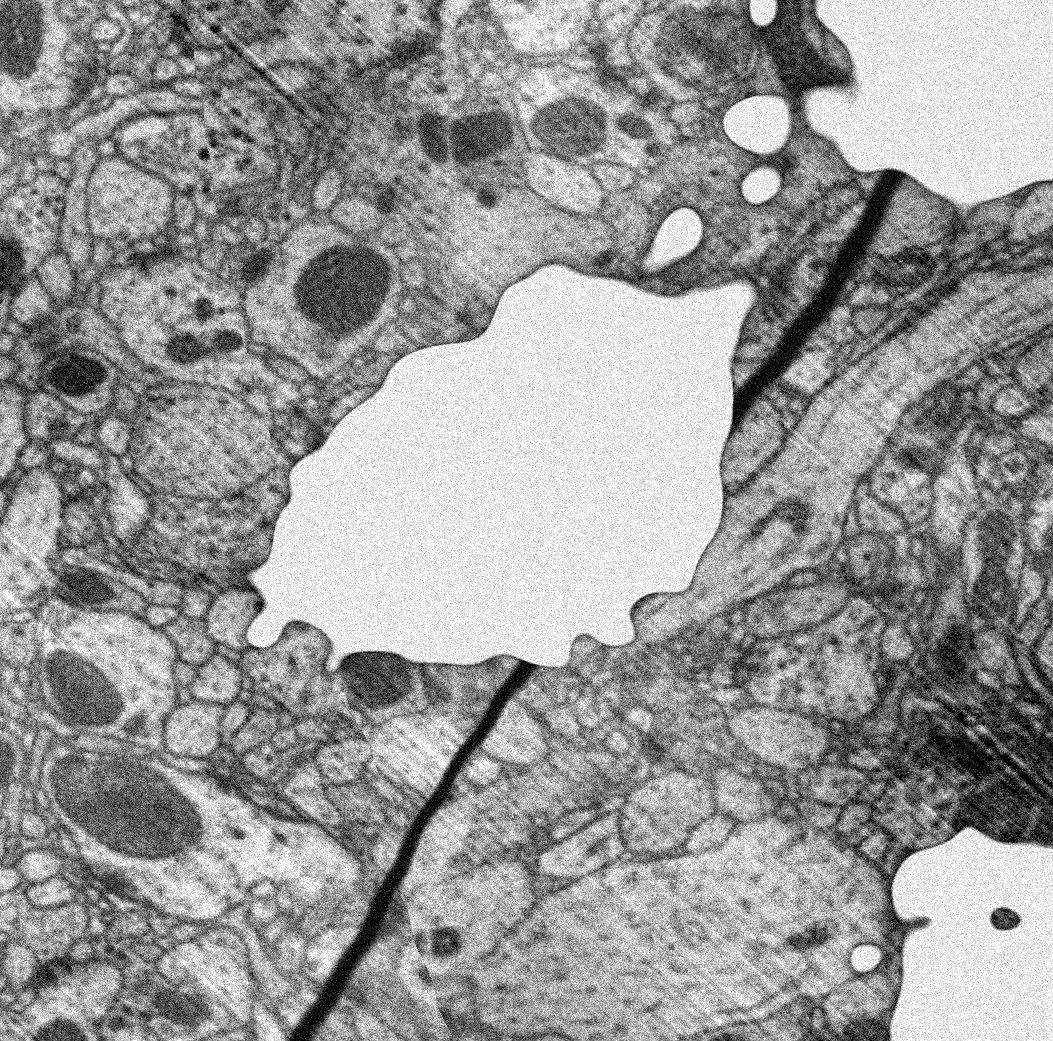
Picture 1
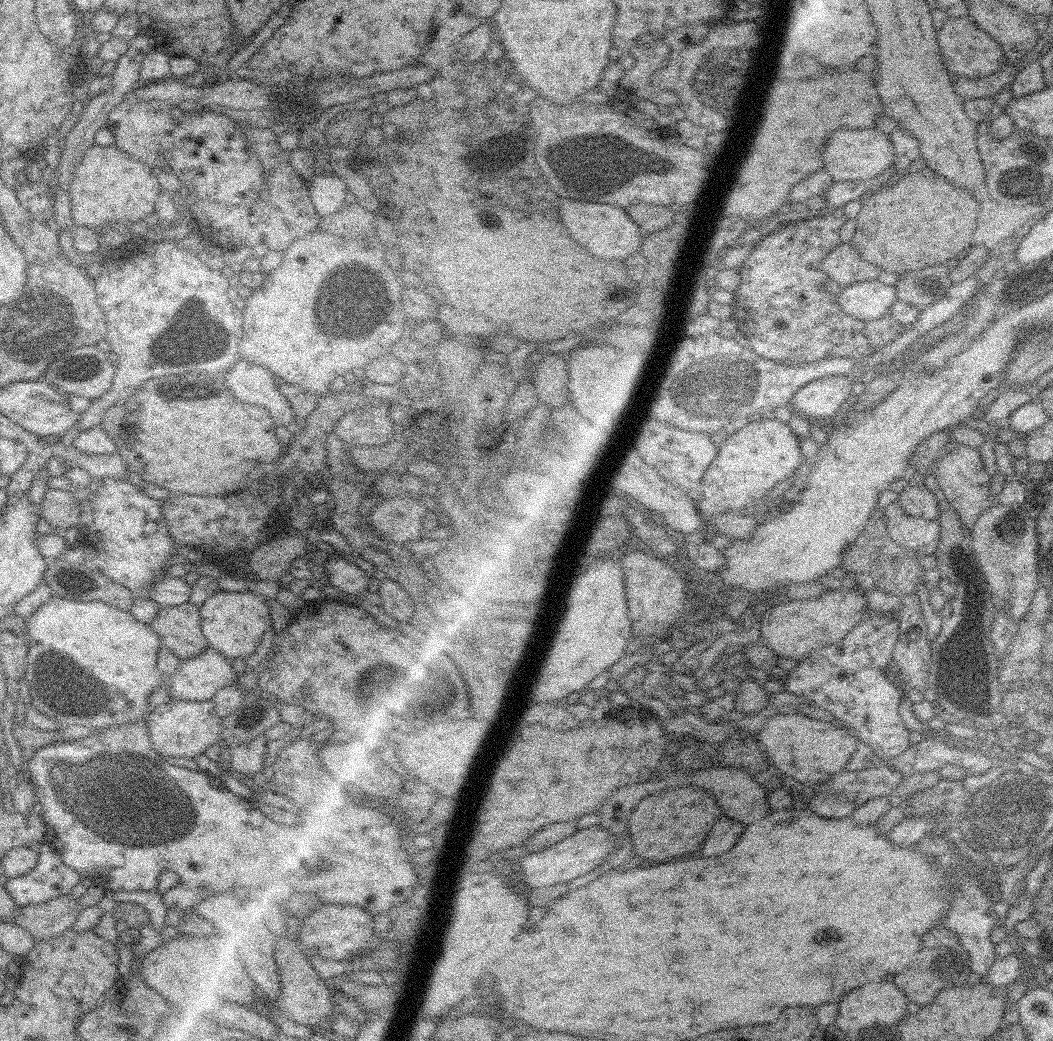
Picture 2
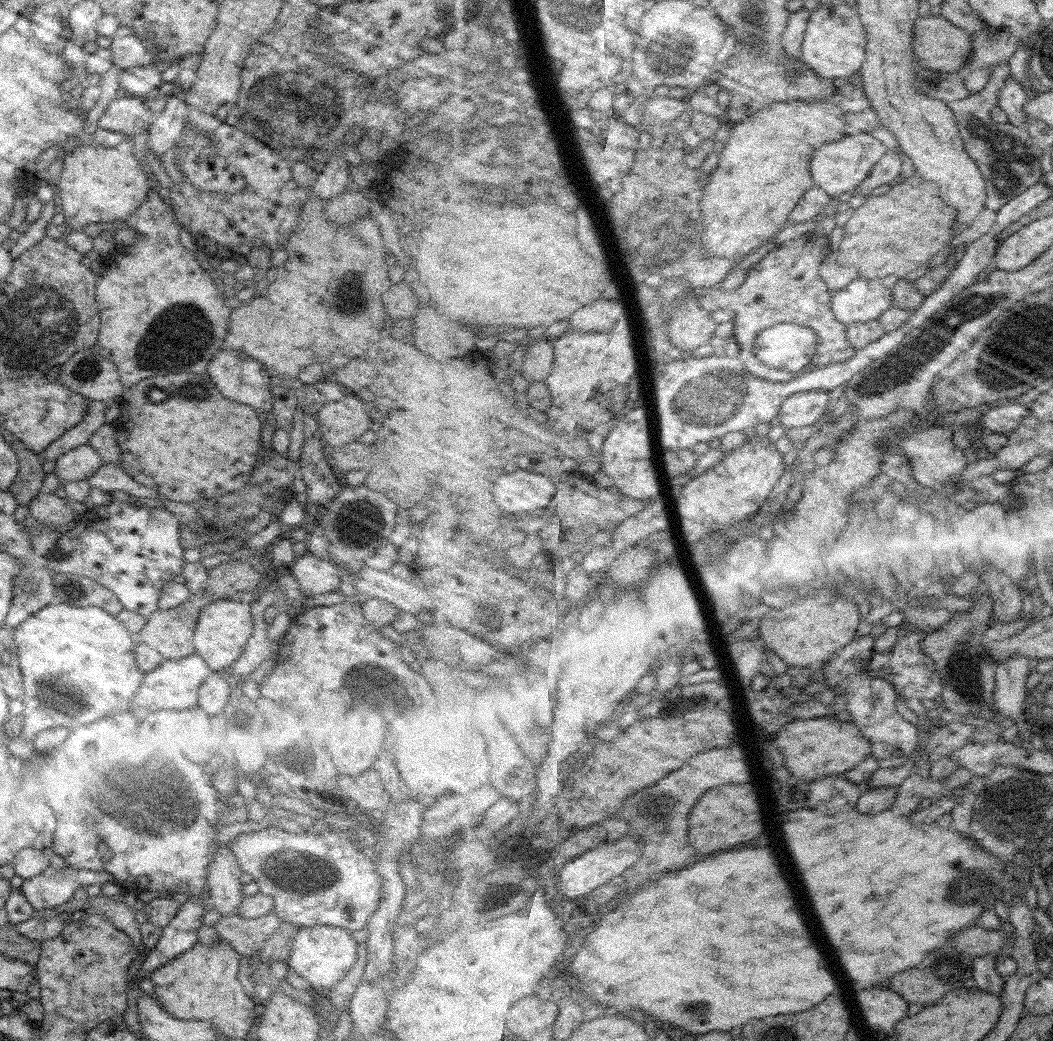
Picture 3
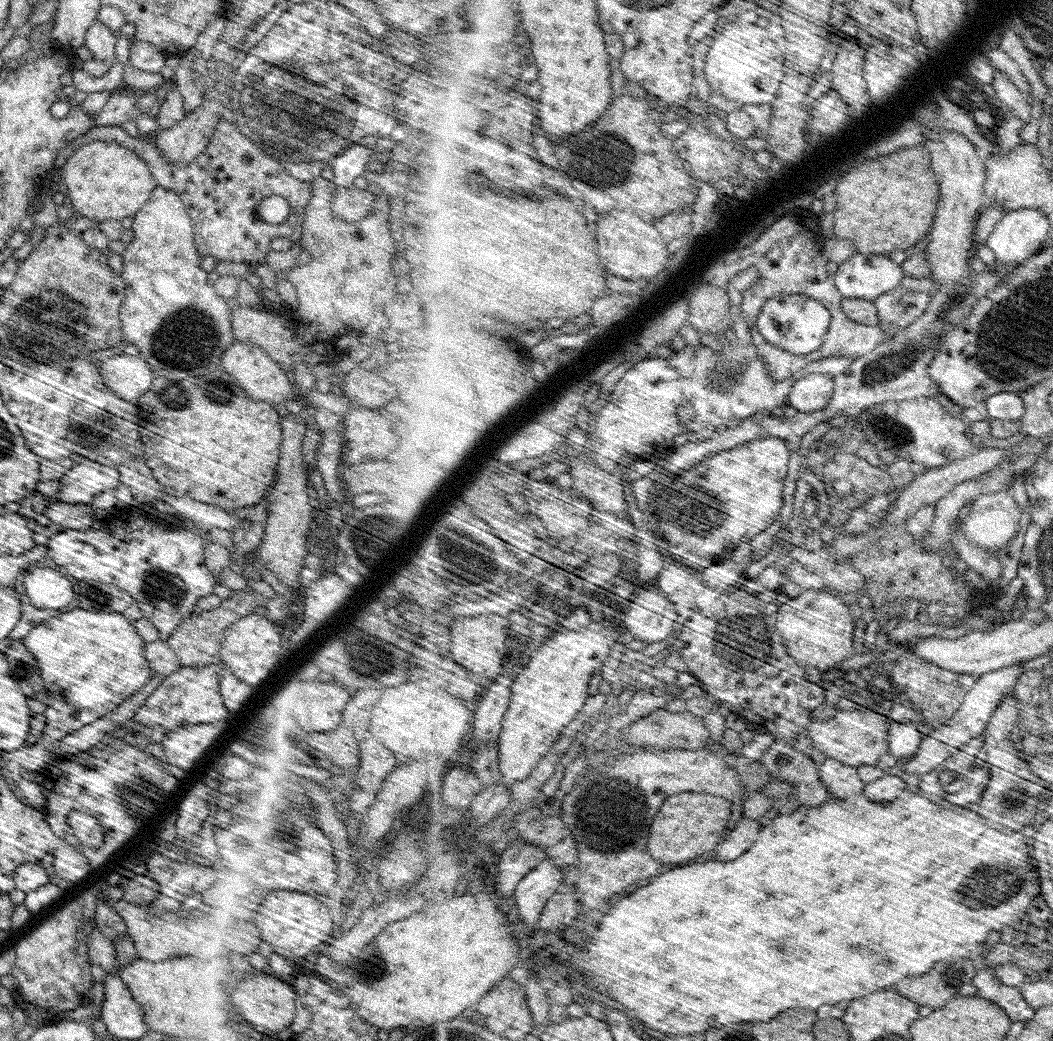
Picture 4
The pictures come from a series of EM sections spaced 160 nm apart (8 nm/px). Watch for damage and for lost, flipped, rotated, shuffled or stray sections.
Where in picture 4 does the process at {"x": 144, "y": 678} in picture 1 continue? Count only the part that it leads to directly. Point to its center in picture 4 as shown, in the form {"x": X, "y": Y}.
{"x": 89, "y": 661}

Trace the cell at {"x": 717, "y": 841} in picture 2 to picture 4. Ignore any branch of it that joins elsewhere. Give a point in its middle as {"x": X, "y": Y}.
{"x": 734, "y": 845}

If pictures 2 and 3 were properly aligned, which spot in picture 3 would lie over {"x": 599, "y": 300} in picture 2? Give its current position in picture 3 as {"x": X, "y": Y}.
{"x": 586, "y": 289}

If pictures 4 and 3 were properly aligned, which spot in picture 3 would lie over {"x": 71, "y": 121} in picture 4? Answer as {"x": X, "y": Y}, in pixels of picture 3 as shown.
{"x": 60, "y": 123}

